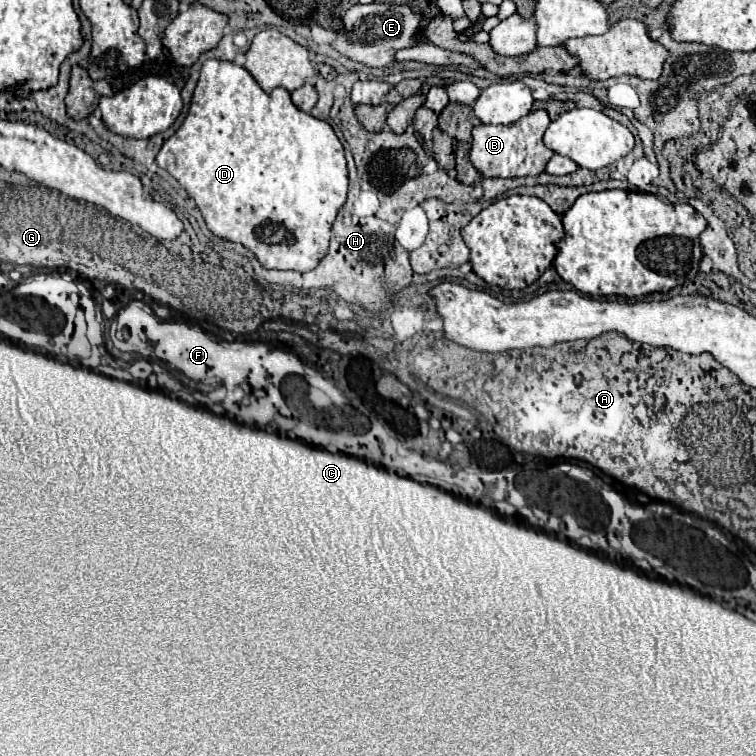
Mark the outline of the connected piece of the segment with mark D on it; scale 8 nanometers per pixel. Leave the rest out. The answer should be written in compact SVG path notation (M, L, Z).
M209 59L199 75L199 83L195 87L193 99L191 99L191 107L189 113L183 121L183 125L173 133L173 137L169 137L159 155L157 155L157 165L165 171L169 171L185 189L187 193L193 197L193 201L197 203L199 211L203 213L207 227L219 235L221 239L227 241L235 241L241 243L245 247L249 247L261 261L261 265L271 267L271 269L295 269L295 271L309 271L311 267L317 265L317 261L327 253L329 249L329 237L331 237L331 225L335 221L337 211L343 207L345 203L345 195L348 194L348 169L345 165L345 155L343 155L343 145L339 141L339 137L335 135L335 131L331 129L331 125L327 121L315 119L313 115L297 109L291 101L291 93L283 87L273 89L271 93L265 93L259 83L253 79L253 75L233 63L233 61L223 61L223 59Z

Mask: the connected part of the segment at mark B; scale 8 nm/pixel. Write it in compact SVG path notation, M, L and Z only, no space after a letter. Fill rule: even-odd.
M531 111L511 125L479 125L473 129L471 163L483 177L525 177L545 171L553 151L545 147L543 133L549 125L547 111Z

